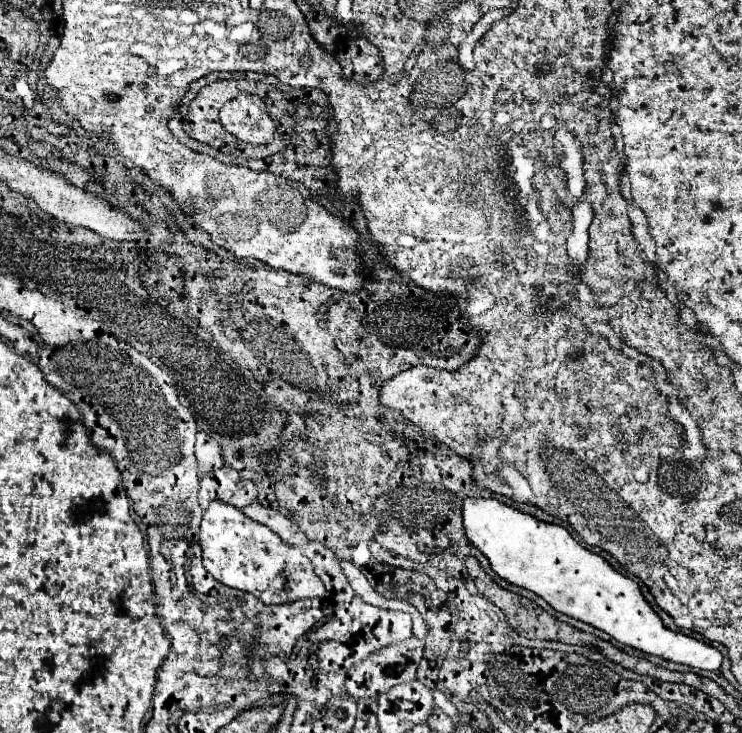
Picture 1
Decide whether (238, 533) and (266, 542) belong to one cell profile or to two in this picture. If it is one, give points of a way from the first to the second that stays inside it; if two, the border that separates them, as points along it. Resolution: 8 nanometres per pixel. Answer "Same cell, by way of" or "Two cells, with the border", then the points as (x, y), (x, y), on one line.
Same cell, by way of (252, 527)

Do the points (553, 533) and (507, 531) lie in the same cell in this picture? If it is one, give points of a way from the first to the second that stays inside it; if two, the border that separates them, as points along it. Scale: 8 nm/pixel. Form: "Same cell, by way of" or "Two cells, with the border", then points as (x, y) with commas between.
Same cell, by way of (532, 530)

